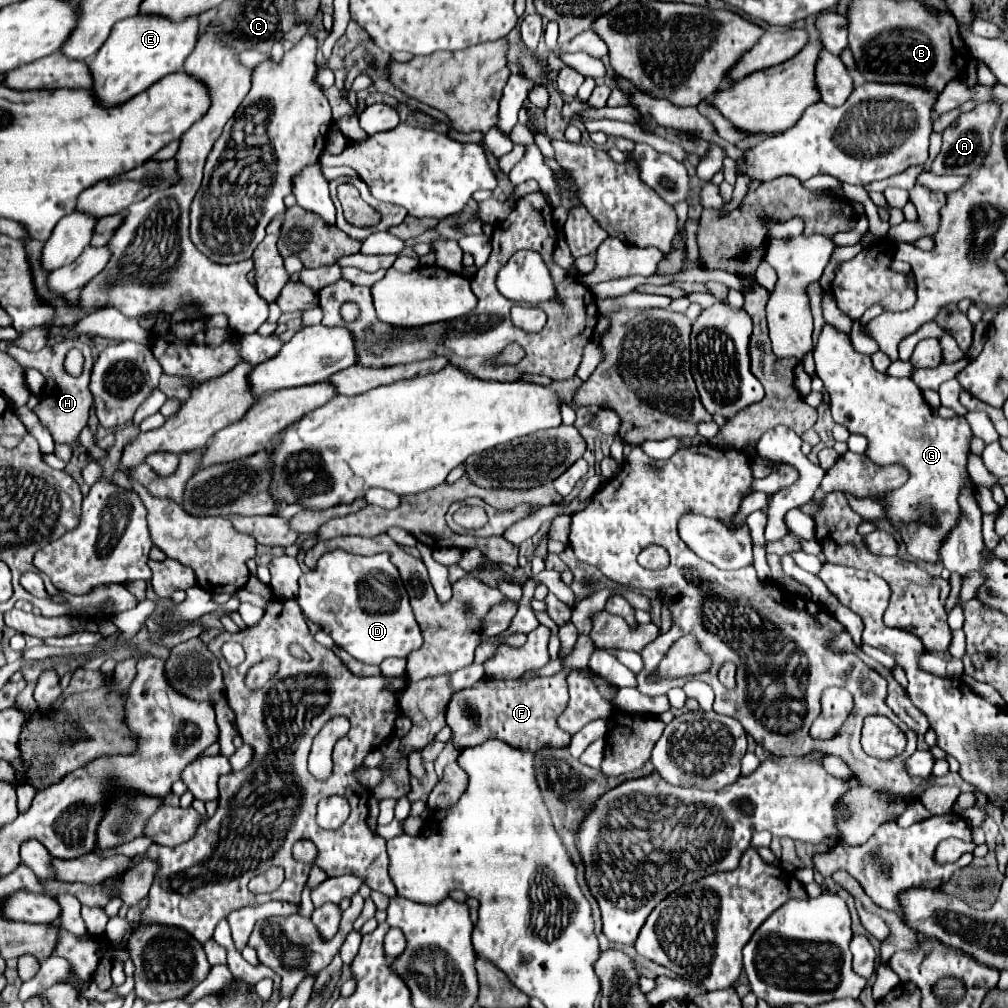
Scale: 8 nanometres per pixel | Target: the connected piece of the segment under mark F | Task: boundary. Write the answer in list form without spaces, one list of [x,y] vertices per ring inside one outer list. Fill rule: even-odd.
[[[566,671],[554,677],[534,677],[530,681],[482,679],[452,695],[446,705],[446,725],[452,729],[452,745],[458,751],[476,747],[490,737],[516,749],[538,749],[544,743],[568,745],[570,735],[556,725],[556,717],[566,707],[566,701]]]

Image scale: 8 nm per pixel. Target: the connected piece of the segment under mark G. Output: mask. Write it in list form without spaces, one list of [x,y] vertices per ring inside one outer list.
[[[828,323],[822,327],[822,333],[814,347],[814,361],[816,361],[816,375],[824,381],[824,387],[830,395],[830,411],[834,421],[844,425],[850,433],[858,433],[868,439],[866,457],[876,465],[900,463],[906,465],[906,469],[910,469],[910,479],[900,489],[892,491],[886,499],[878,499],[878,503],[884,507],[890,523],[896,529],[900,529],[906,551],[916,561],[936,563],[940,559],[940,547],[944,539],[958,525],[960,519],[958,497],[970,479],[966,463],[970,455],[970,441],[974,435],[970,431],[968,421],[964,417],[952,417],[952,419],[936,417],[932,407],[924,401],[922,391],[916,387],[916,383],[910,377],[896,379],[878,373],[872,367],[870,355],[858,353],[850,343],[850,335],[834,329]]]

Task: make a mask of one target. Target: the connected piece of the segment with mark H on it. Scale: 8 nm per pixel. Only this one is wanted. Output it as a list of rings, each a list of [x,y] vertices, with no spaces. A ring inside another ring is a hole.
[[[64,339],[60,343],[54,343],[54,345],[48,345],[36,353],[30,353],[30,351],[24,351],[20,347],[16,347],[14,343],[6,347],[6,353],[12,355],[22,367],[30,367],[30,369],[38,369],[44,377],[46,377],[46,393],[44,397],[40,399],[40,403],[34,407],[34,413],[40,417],[40,421],[50,429],[52,437],[56,443],[68,443],[68,445],[74,445],[80,431],[86,427],[88,423],[88,413],[90,413],[90,407],[92,407],[92,393],[88,389],[88,383],[90,383],[90,373],[92,373],[92,365],[94,365],[94,359],[92,359],[92,353],[90,353],[90,347],[82,341],[72,341],[72,339]],[[70,349],[80,349],[82,355],[84,355],[84,369],[82,369],[82,375],[80,377],[70,377],[64,369],[64,359],[66,359],[66,353]]]

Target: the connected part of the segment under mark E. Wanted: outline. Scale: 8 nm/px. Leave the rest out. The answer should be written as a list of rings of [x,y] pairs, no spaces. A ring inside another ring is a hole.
[[[136,15],[118,21],[96,59],[90,61],[90,69],[94,73],[94,93],[100,103],[106,107],[120,105],[146,91],[162,77],[182,71],[186,57],[196,47],[198,31],[198,17],[172,21],[162,15]]]

